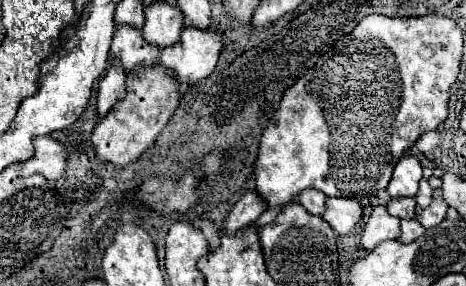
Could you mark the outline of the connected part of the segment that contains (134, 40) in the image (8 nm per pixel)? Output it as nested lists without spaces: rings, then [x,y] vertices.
[[[119,26],[113,34],[111,56],[121,58],[127,72],[135,70],[137,66],[151,66],[159,58],[159,48],[145,42],[139,28],[133,26]]]

